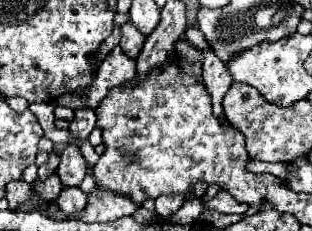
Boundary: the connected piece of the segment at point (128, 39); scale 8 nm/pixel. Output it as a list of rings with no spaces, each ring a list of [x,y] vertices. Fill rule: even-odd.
[[[124,24],[122,26],[122,40],[120,40],[120,48],[122,52],[128,56],[128,58],[136,58],[138,52],[142,50],[142,44],[144,44],[146,36],[142,36],[134,24]]]

